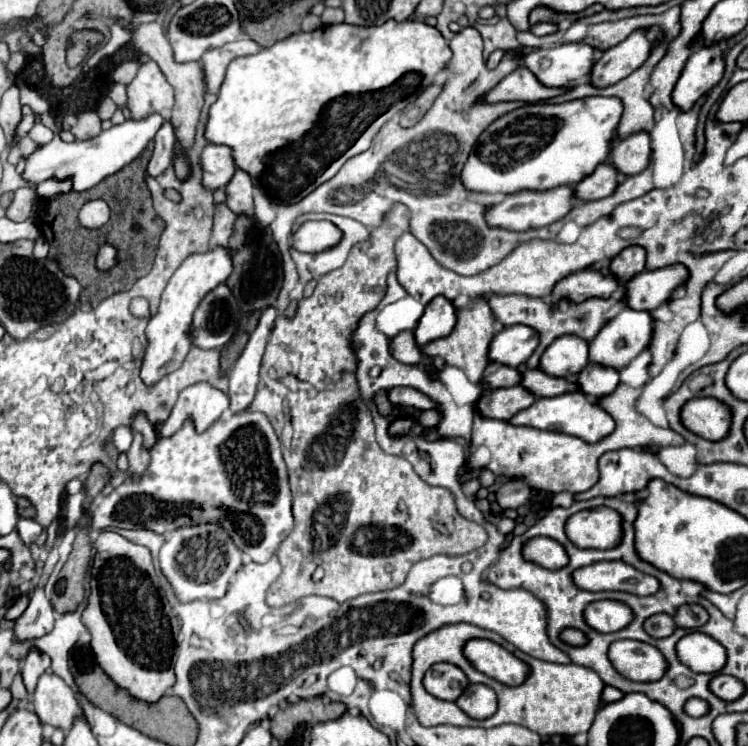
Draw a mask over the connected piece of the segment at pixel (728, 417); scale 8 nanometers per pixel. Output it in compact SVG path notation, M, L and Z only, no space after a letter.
M712 397L690 399L682 409L682 423L696 435L708 441L720 441L728 435L732 425L732 411L726 403Z

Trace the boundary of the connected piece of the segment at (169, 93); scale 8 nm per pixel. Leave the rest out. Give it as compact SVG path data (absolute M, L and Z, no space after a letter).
M154 61L140 65L136 79L128 85L128 107L132 119L144 119L152 113L170 111L174 105L174 87Z

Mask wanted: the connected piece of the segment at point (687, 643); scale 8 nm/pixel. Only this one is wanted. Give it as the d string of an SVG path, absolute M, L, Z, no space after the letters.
M694 631L682 637L676 645L678 659L694 673L718 673L726 663L726 651L722 643L706 633Z

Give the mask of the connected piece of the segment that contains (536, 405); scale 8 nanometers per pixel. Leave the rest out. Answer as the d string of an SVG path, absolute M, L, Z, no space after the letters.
M582 391L578 393L564 393L556 397L540 397L536 399L528 409L516 413L510 423L514 425L528 425L536 429L548 429L548 431L560 431L566 435L580 437L586 443L598 443L600 439L608 437L614 431L614 419L594 401L590 401Z

